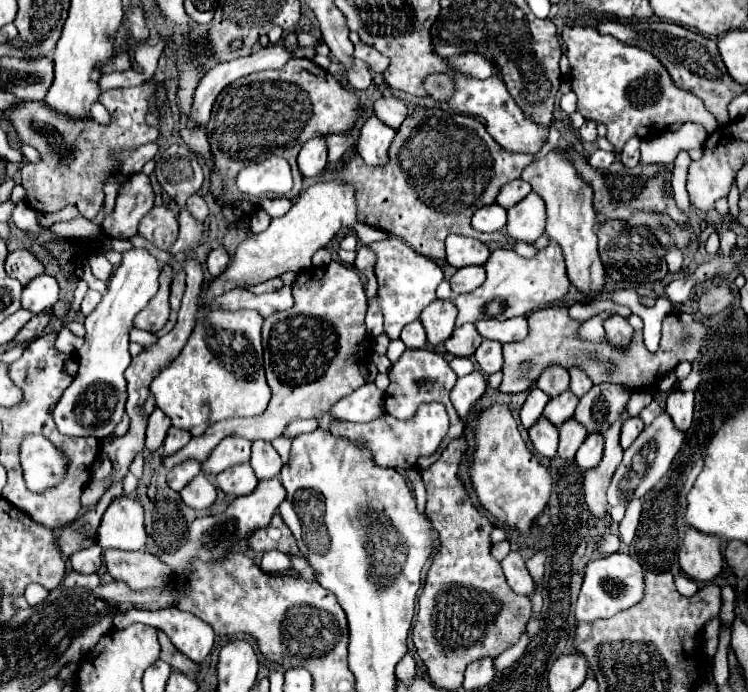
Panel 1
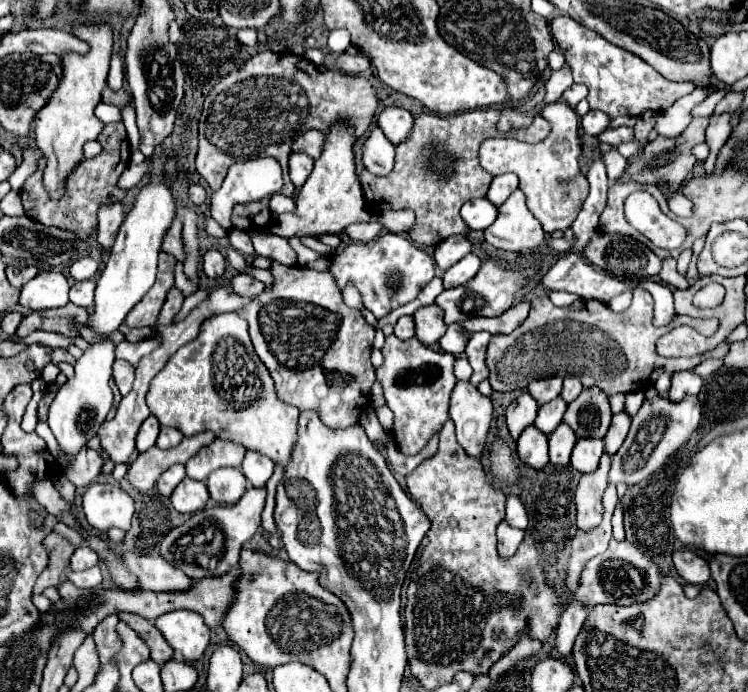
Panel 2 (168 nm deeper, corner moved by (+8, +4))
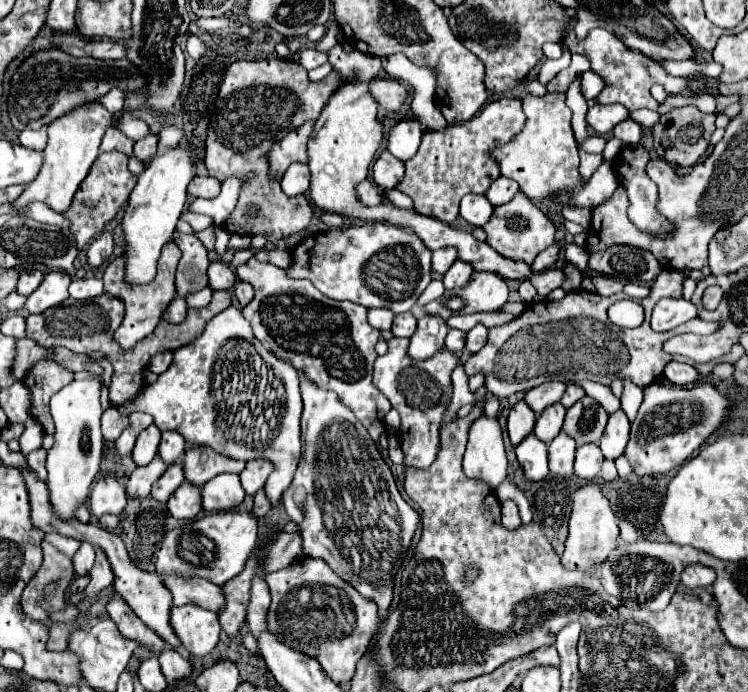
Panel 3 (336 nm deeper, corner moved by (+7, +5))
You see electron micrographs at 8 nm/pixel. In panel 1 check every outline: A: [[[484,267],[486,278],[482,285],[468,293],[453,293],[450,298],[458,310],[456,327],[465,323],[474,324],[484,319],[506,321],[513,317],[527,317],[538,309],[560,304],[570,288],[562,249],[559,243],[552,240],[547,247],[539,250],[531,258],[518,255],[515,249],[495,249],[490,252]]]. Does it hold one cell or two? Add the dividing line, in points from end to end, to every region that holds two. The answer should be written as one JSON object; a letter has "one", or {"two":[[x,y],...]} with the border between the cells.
{"A":"one"}

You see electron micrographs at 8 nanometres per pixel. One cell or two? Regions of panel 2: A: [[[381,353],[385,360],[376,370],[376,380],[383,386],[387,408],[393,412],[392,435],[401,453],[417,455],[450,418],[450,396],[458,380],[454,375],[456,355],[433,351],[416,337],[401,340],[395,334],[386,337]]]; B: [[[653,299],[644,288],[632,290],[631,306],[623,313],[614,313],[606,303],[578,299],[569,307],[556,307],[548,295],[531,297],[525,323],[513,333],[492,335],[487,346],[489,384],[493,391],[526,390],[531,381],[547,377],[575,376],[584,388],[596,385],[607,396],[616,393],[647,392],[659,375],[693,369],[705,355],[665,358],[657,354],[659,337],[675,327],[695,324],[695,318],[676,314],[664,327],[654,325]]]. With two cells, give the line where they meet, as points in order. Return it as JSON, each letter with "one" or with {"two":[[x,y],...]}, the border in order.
{"A":"one","B":"one"}

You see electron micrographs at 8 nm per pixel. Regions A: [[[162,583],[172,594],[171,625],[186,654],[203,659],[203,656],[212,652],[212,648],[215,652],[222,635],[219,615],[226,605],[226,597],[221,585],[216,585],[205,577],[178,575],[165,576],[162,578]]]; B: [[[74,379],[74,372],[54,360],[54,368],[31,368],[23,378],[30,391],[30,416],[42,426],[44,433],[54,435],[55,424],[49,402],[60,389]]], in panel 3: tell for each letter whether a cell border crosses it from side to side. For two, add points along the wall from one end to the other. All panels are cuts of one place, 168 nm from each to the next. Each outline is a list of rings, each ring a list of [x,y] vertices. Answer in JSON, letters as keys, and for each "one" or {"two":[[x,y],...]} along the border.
{"A":{"two":[[173,606],[196,603],[218,615]]},"B":"one"}

